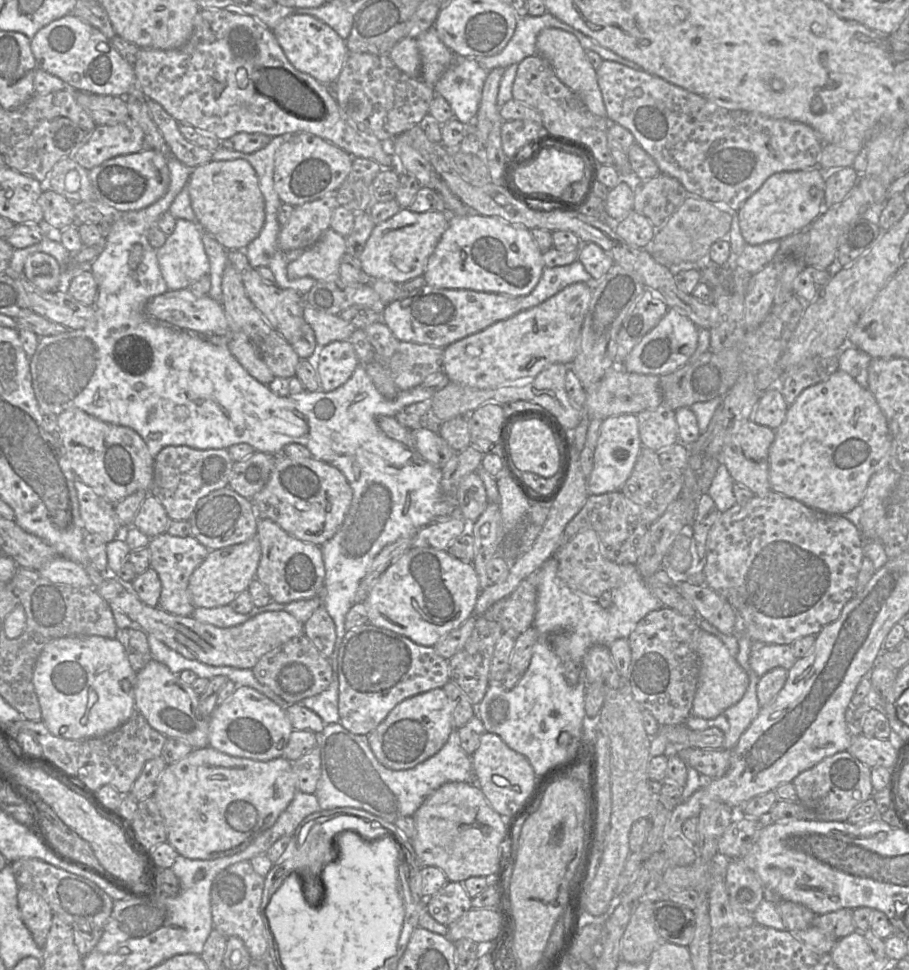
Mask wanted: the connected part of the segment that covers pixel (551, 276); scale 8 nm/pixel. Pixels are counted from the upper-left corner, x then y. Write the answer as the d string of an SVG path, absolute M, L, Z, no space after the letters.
M579 260L565 266L544 268L542 276L532 292L527 296L519 297L521 298L521 310L539 305L576 282L593 284L592 276Z

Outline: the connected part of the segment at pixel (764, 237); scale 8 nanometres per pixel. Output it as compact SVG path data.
M818 167L771 175L737 211L741 235L748 245L781 240L806 230L824 210L825 173Z

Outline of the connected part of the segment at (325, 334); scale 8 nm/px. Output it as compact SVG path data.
M306 304L304 319L314 331L315 339L320 347L333 342L348 340L356 330L352 324L343 320L339 315L318 311Z

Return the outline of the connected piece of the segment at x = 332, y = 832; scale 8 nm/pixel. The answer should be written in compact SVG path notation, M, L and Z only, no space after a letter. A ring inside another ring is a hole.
M352 807L319 810L308 815L293 832L290 843L276 862L283 869L283 875L278 878L276 883L281 884L294 872L302 872L303 875L306 875L306 878L304 878L304 886L305 884L308 886L308 875L313 874L319 883L319 892L323 891L324 883L321 872L327 864L336 859L339 847L334 846L334 841L339 835L346 831L353 831L366 840L379 840L384 835L394 834L392 831L383 827L381 823L377 822L377 818L381 817L368 811Z

